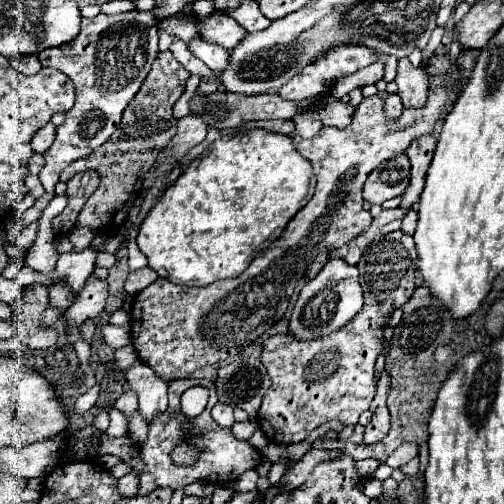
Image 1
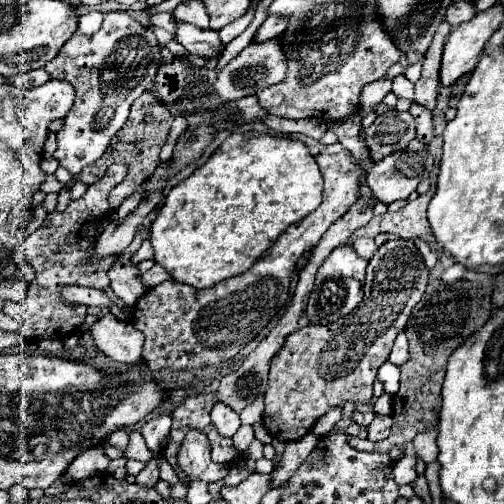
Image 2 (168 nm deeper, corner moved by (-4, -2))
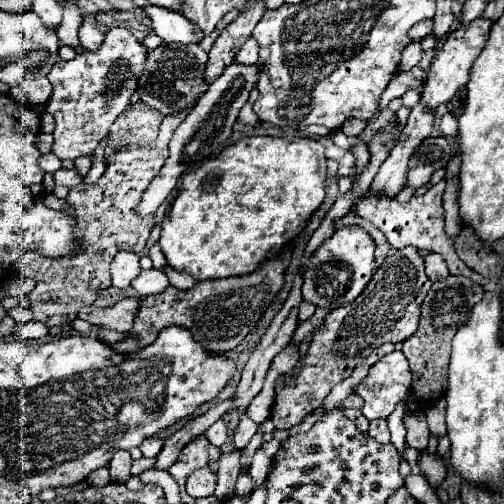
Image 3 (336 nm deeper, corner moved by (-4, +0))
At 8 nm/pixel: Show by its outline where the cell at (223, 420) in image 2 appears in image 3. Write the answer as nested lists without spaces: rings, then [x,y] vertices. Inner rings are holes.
[[[217,420],[207,432],[205,432],[205,438],[213,444],[213,446],[223,446],[227,442],[227,424],[223,420]]]

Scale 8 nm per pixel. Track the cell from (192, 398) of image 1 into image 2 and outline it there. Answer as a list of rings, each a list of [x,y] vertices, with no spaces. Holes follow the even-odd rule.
[[[189,428],[189,434],[185,434],[185,440],[177,454],[177,464],[185,474],[185,480],[181,480],[183,486],[189,486],[193,480],[217,482],[229,472],[229,466],[215,464],[211,460],[209,438],[195,428]]]

